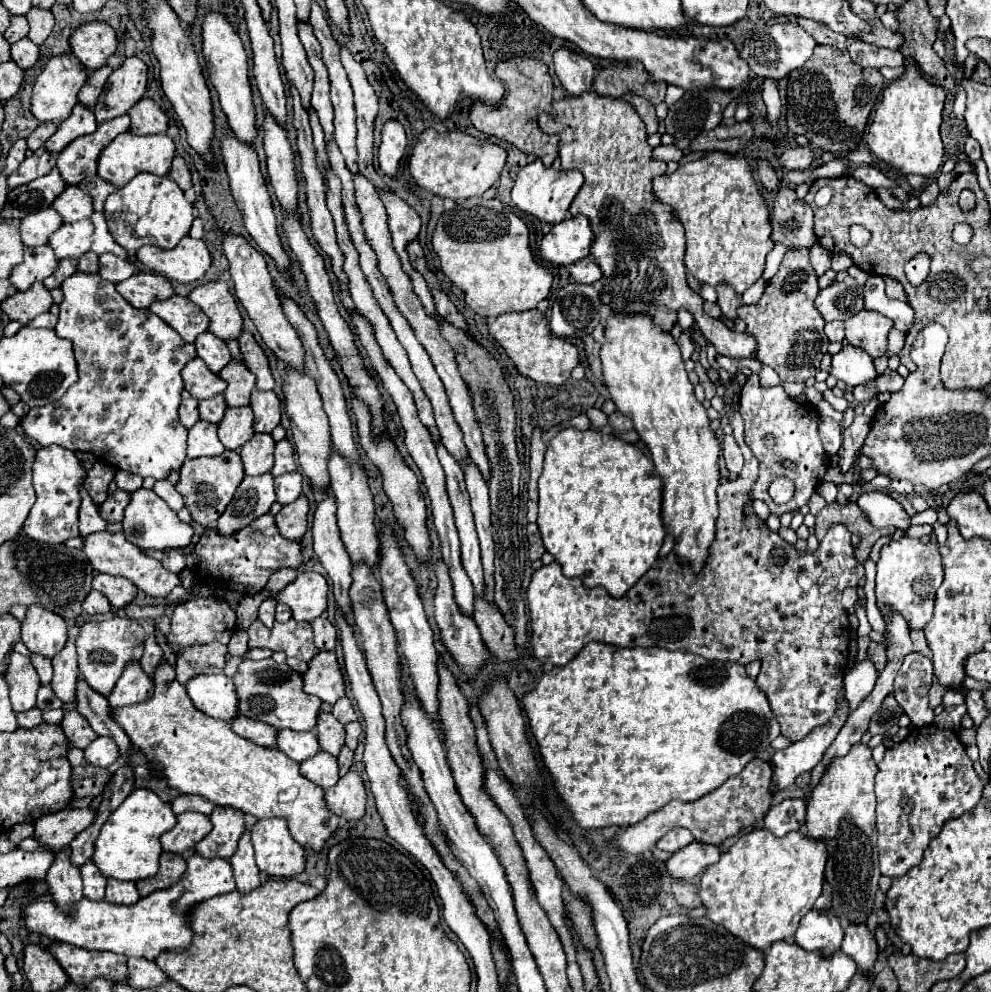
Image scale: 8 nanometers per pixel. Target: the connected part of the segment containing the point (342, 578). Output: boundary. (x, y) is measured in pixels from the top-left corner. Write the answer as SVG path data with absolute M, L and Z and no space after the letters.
M325 494L325 498L319 502L317 510L315 510L315 520L313 520L313 550L317 554L317 558L321 560L323 568L327 570L331 582L333 582L333 596L335 596L335 602L337 602L337 608L339 612L345 616L345 620L355 626L353 622L353 608L351 608L351 598L349 598L349 588L351 588L351 562L349 562L349 554L345 554L345 546L341 546L341 538L339 538L339 530L337 530L337 518L335 518L335 510L337 510L337 504L333 502L333 494Z

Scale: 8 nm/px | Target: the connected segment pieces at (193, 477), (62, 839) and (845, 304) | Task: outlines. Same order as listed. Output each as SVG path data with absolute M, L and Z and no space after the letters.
M225 452L221 456L213 458L197 458L197 460L187 460L185 466L181 468L177 490L185 498L185 506L193 514L193 522L209 528L217 522L217 518L225 512L227 504L231 502L237 486L241 484L245 472L241 464L239 452Z
M65 808L55 814L47 814L35 824L35 838L41 846L49 846L55 852L63 852L69 842L93 824L97 810L91 808Z
M839 272L833 284L819 292L815 306L825 322L847 320L863 308L863 286L859 286L847 272Z

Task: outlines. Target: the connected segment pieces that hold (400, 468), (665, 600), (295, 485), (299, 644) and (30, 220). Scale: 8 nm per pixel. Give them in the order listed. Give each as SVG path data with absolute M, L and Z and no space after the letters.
M353 396L351 400L351 410L357 418L357 430L359 430L359 440L361 440L361 446L365 448L369 460L381 470L383 474L383 490L385 494L389 496L391 504L393 504L393 512L395 512L395 518L397 518L397 524L405 530L405 540L409 542L409 546L413 548L413 552L417 554L417 558L423 562L423 564L429 564L431 560L431 540L429 540L429 532L427 532L427 526L425 526L425 520L427 520L427 506L425 506L425 500L423 500L423 494L421 494L421 488L419 488L419 480L415 476L415 472L405 464L405 460L401 458L397 446L389 440L389 438L381 438L381 440L375 440L371 436L371 418L369 418L369 410L365 410L365 406L361 402L357 402L357 398Z
M725 398L725 416L729 418L733 437L741 447L745 462L738 478L717 488L717 534L715 542L709 546L709 558L701 572L695 574L687 562L681 562L673 552L669 552L667 556L657 558L651 570L643 574L643 578L639 578L639 582L623 598L615 600L605 592L605 588L587 588L579 578L563 576L559 562L551 562L533 574L527 588L533 628L531 648L535 658L555 666L571 662L591 640L621 648L659 646L665 650L687 650L707 660L733 660L741 664L761 660L763 666L757 676L757 684L769 698L771 710L781 724L781 734L795 742L805 738L817 722L825 722L825 718L833 714L837 694L843 688L843 674L849 664L851 640L849 618L841 604L841 594L845 588L857 586L859 578L865 576L865 570L853 554L851 538L843 524L831 526L815 552L799 552L755 516L751 490L759 476L759 460L745 442L743 419L737 410L731 410L732 404L730 398Z
M289 472L283 476L275 478L275 492L277 492L277 502L281 506L291 504L301 496L301 486L303 486L303 476L299 472Z
M255 620L249 628L249 646L257 648L269 648L269 650L281 650L287 654L289 668L297 672L305 672L309 666L309 660L319 652L313 644L313 630L309 622L297 622L289 620L285 624L275 622L273 628L265 628L261 620Z
M53 208L33 212L21 220L21 238L25 246L41 246L49 242L49 236L61 226L63 220Z

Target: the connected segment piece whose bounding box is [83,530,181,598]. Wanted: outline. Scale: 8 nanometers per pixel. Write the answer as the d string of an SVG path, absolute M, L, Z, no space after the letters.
M103 530L103 532L89 534L85 538L83 552L87 554L91 566L97 572L105 572L105 574L111 574L111 576L123 576L123 578L131 580L147 596L153 596L153 598L159 598L161 596L161 598L165 598L175 586L181 586L179 574L163 568L163 564L159 560L141 554L137 550L137 546L133 546L131 542L125 542L125 536L121 532L119 534L111 534L111 532Z

